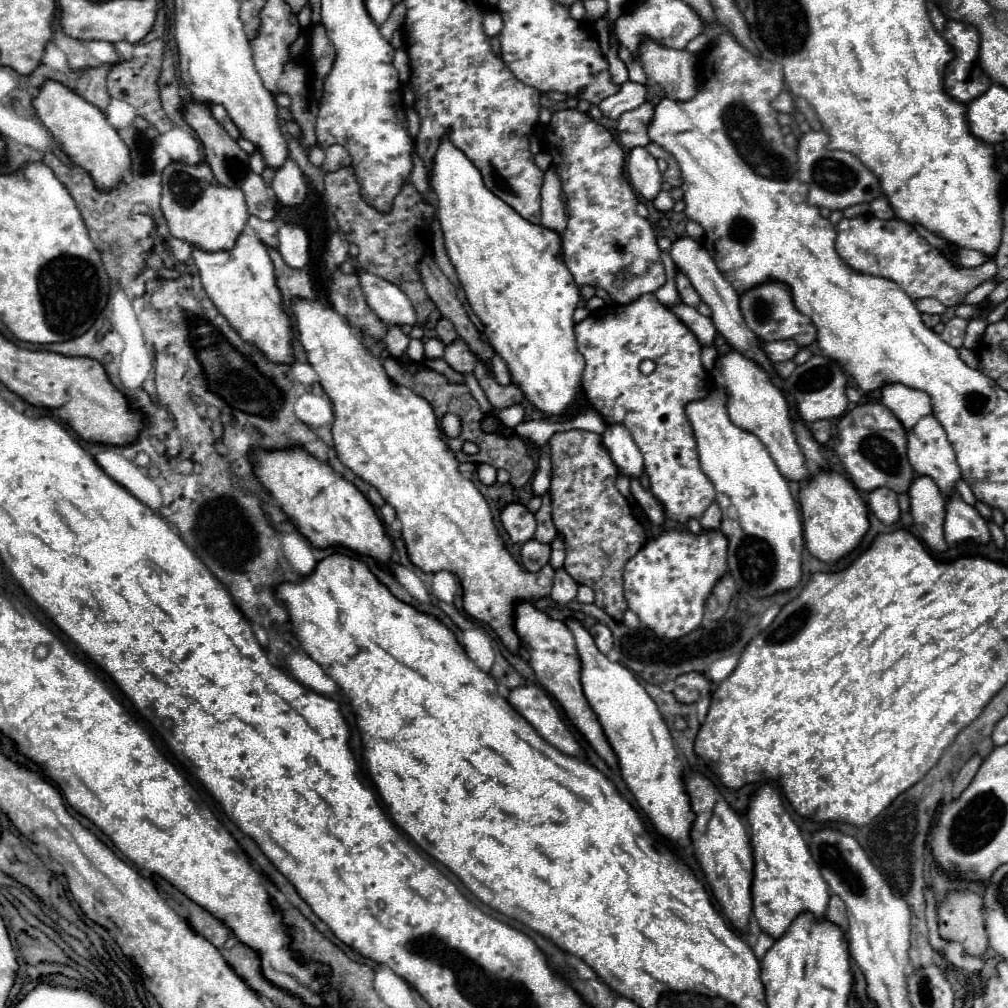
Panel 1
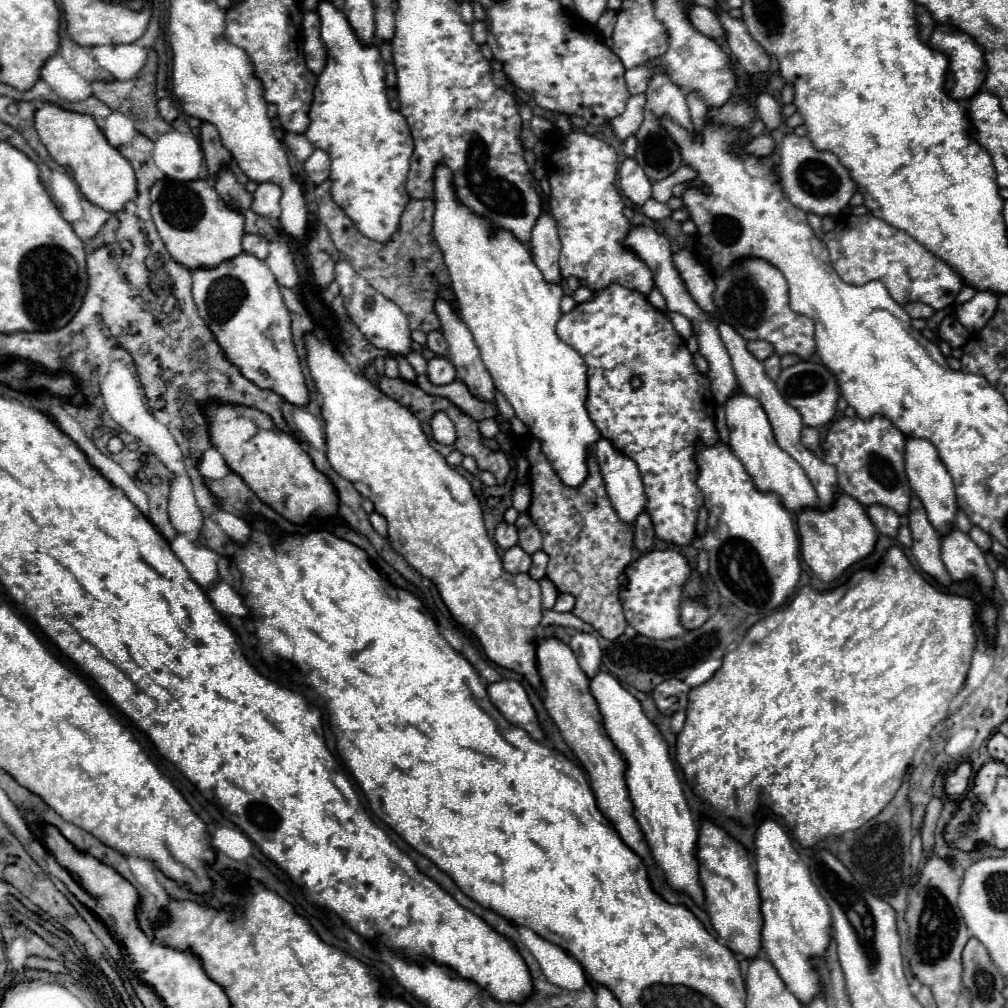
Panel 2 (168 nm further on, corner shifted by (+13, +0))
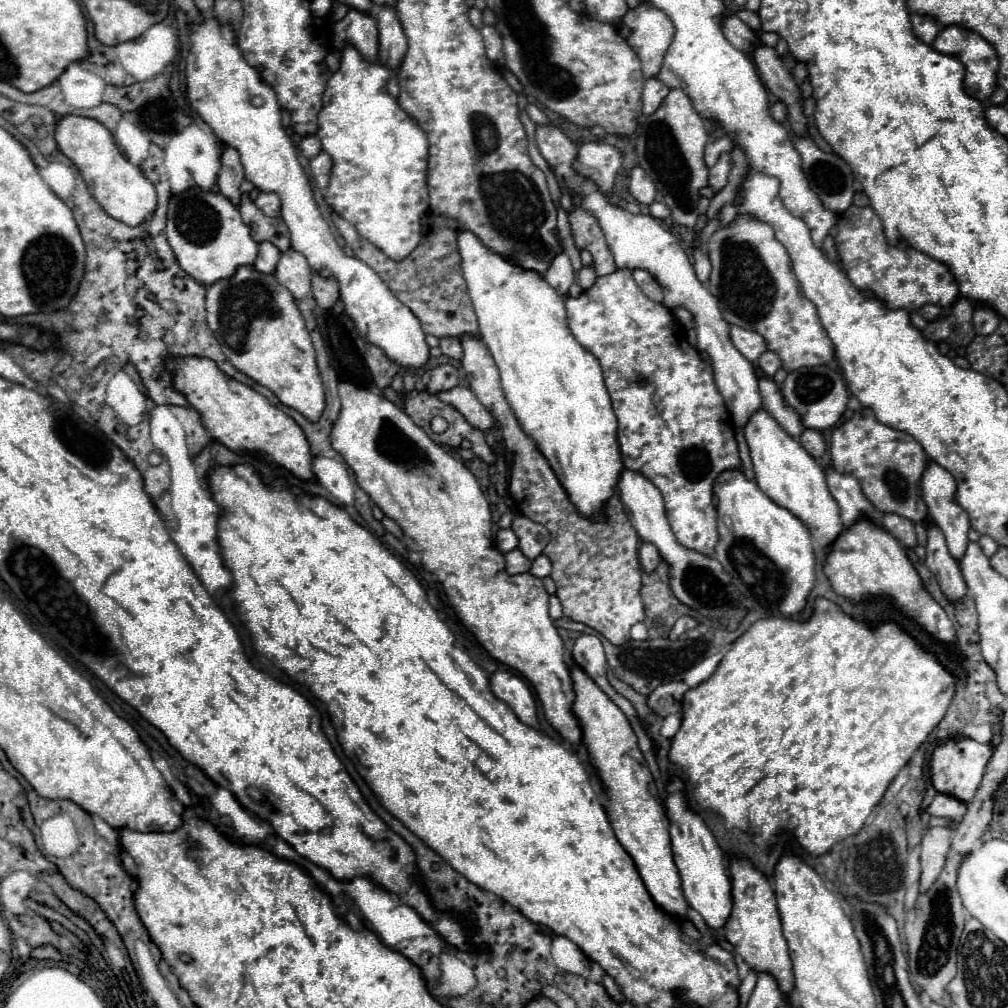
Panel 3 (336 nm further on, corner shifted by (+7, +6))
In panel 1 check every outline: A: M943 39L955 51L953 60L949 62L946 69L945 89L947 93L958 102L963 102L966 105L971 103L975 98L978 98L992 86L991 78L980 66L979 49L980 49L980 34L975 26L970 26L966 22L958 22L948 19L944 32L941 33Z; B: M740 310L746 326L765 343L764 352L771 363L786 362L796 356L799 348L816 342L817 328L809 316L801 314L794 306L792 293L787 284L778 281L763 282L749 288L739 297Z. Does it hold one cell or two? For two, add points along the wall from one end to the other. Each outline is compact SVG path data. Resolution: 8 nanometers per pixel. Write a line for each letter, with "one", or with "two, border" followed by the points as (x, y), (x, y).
A: one
B: two, border (765, 343), (777, 339), (790, 338), (800, 347)

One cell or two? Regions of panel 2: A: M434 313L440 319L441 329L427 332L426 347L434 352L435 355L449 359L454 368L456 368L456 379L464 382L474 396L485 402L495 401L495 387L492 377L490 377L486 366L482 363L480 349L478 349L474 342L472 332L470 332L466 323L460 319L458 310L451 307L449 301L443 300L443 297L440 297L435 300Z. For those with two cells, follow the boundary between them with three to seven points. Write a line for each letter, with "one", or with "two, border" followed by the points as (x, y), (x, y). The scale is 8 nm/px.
A: two, border (441, 329), (441, 334), (447, 344), (445, 356)

